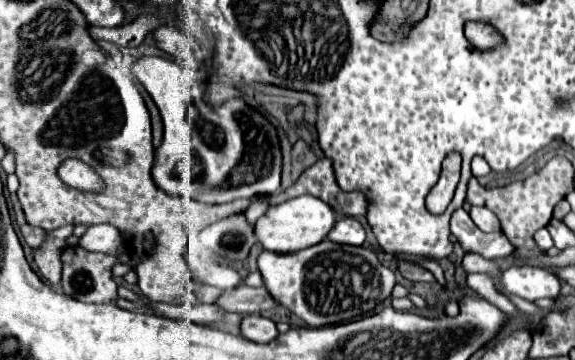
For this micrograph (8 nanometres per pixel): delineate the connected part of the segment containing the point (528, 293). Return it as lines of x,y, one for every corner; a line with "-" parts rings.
533,266
507,268
501,274
499,286
503,294
521,296
529,302
559,296
559,280
545,268
533,268

